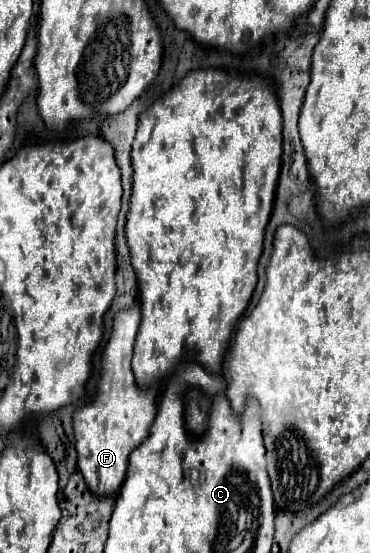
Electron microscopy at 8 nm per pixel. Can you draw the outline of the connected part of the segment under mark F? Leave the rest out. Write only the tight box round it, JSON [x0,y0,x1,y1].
[74,303,156,497]

